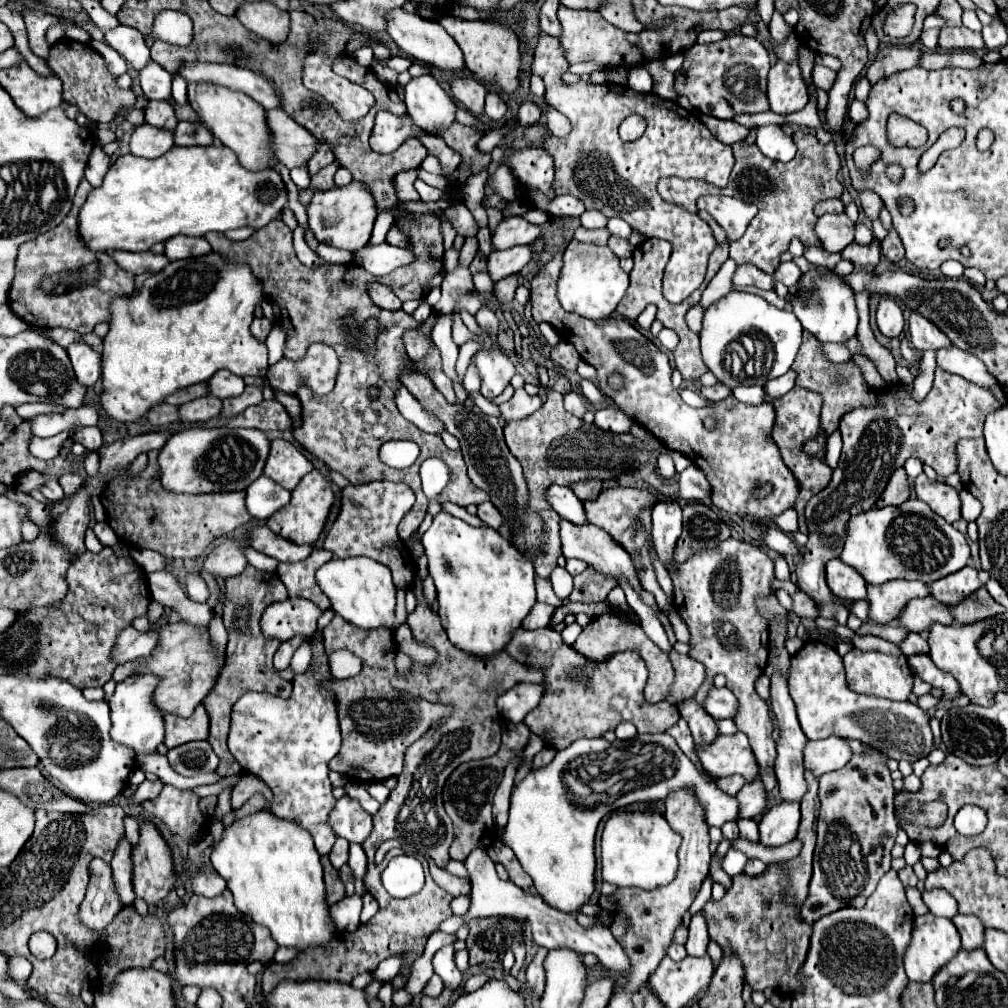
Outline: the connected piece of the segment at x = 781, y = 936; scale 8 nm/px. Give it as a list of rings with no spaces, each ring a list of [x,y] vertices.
[[[805,770],[805,780],[809,784],[809,790],[801,802],[801,826],[797,834],[797,838],[803,842],[801,854],[789,862],[771,864],[767,872],[757,878],[749,878],[745,874],[733,876],[733,886],[725,892],[725,896],[717,902],[709,900],[703,908],[709,924],[709,936],[723,948],[723,952],[735,952],[743,960],[745,982],[751,984],[753,990],[779,988],[779,992],[797,992],[801,988],[797,970],[807,958],[811,926],[801,920],[795,894],[807,894],[809,890],[819,812],[819,782],[809,770]]]

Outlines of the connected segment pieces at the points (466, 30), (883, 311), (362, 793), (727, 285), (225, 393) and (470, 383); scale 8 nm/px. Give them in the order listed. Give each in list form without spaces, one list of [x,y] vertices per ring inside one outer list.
[[[443,16],[439,24],[455,38],[459,48],[463,50],[467,68],[475,74],[479,80],[489,80],[497,84],[503,92],[513,92],[519,86],[517,74],[519,74],[519,42],[517,36],[499,24],[491,22],[469,22],[455,16]]]
[[[881,298],[877,308],[877,326],[887,338],[897,338],[903,332],[903,312],[893,298]]]
[[[349,782],[347,786],[345,786],[345,792],[347,792],[347,796],[351,796],[351,798],[357,798],[359,800],[359,804],[371,814],[371,816],[375,816],[375,812],[381,808],[381,804],[363,788],[363,784],[355,784],[355,782]]]
[[[731,258],[721,266],[721,270],[715,274],[715,278],[709,282],[709,286],[701,294],[701,302],[699,304],[701,304],[703,310],[707,310],[715,300],[719,300],[721,296],[731,292],[731,286],[733,286],[731,278],[733,278],[735,268],[737,268],[737,264]]]
[[[219,370],[213,374],[211,382],[209,382],[209,392],[217,398],[233,398],[239,396],[245,390],[245,382],[243,378],[231,374],[229,370]]]
[[[469,364],[467,372],[465,372],[465,378],[463,378],[463,386],[467,390],[468,399],[473,401],[472,393],[479,392],[481,386],[480,377],[477,376],[477,368],[475,364]]]

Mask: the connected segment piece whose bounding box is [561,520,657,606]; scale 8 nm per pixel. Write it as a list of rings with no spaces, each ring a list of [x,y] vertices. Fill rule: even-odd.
[[[561,520],[561,542],[563,542],[563,554],[565,558],[581,558],[585,560],[591,568],[595,568],[597,572],[609,576],[609,578],[627,578],[629,584],[633,586],[633,590],[639,594],[639,598],[649,604],[649,606],[657,606],[655,598],[645,592],[637,580],[637,572],[633,568],[631,556],[625,552],[625,548],[621,548],[621,544],[617,544],[605,530],[593,526],[593,524],[585,524],[585,526],[577,526],[577,524],[569,524],[567,520]]]

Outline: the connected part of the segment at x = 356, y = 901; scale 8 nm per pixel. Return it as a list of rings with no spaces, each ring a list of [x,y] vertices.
[[[351,896],[343,898],[337,904],[329,908],[333,928],[335,932],[355,932],[359,926],[359,914],[361,914],[361,896]]]

